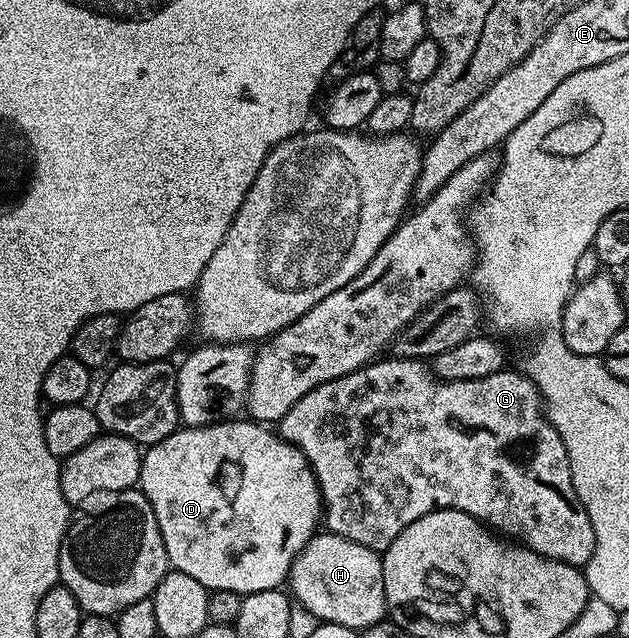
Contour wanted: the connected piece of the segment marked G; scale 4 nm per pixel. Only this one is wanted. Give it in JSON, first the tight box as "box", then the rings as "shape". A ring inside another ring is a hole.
{"box":[278,356,596,567],"shape":[[[384,356],[375,362],[370,362],[363,366],[360,370],[350,372],[346,376],[342,376],[338,380],[330,380],[321,386],[315,386],[310,392],[306,392],[306,396],[302,396],[302,400],[298,400],[298,404],[294,404],[290,408],[290,412],[286,412],[286,416],[282,416],[278,423],[278,433],[281,438],[285,438],[287,442],[302,451],[306,456],[306,460],[310,464],[310,468],[316,477],[316,483],[320,486],[320,496],[322,499],[322,518],[326,523],[327,529],[331,533],[338,536],[346,536],[350,540],[354,540],[358,544],[366,544],[366,548],[382,552],[394,540],[394,536],[398,536],[398,532],[402,532],[402,528],[406,528],[406,524],[414,524],[414,520],[418,520],[418,516],[426,516],[426,512],[434,512],[435,510],[464,510],[470,516],[474,516],[479,522],[483,522],[485,526],[493,531],[499,532],[501,535],[507,536],[509,539],[515,540],[523,545],[530,547],[534,552],[538,552],[543,558],[553,558],[559,562],[565,562],[571,566],[583,567],[590,560],[590,556],[596,547],[594,540],[594,528],[590,524],[590,516],[586,516],[586,508],[582,508],[582,504],[578,500],[578,492],[574,492],[574,480],[570,476],[570,460],[566,456],[566,444],[562,444],[562,436],[558,436],[558,432],[554,428],[554,424],[550,424],[547,414],[544,412],[542,399],[540,397],[540,389],[528,378],[527,374],[517,372],[515,374],[511,368],[499,370],[496,374],[491,374],[485,378],[478,380],[454,380],[453,382],[444,382],[432,373],[429,363],[418,358],[397,358],[395,356]]]}

